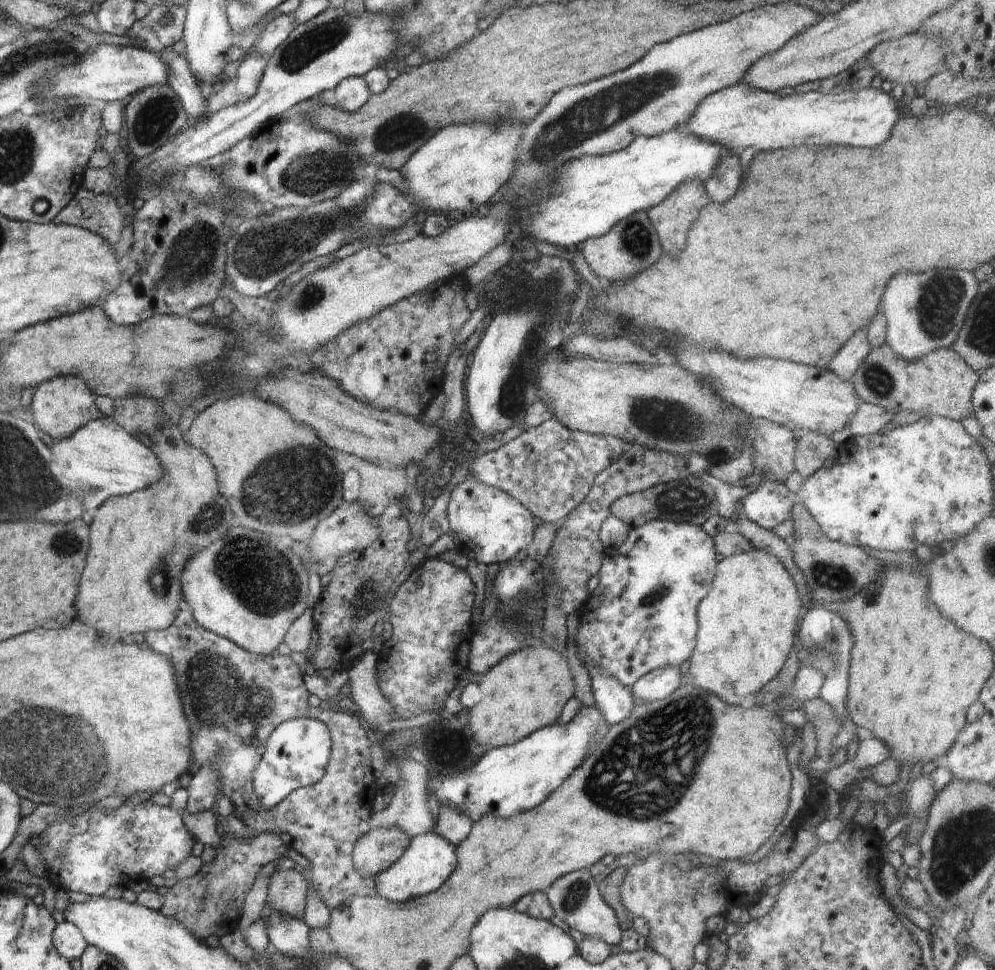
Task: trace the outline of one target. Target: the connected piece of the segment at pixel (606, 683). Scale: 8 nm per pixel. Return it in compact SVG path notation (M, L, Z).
M586 662L585 666L591 678L595 705L602 712L607 726L626 720L635 706L630 689L606 674L600 666L590 665L590 662Z

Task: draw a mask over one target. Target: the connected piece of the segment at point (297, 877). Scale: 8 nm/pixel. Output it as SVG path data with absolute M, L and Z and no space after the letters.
M276 869L270 877L267 901L272 911L302 920L309 891L310 883L300 872Z

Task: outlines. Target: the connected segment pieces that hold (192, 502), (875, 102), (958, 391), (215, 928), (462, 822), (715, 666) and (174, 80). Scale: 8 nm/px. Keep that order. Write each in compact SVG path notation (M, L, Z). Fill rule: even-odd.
M177 426L160 428L160 430L154 428L148 431L147 434L154 443L148 448L156 454L161 467L166 470L166 472L162 472L164 476L142 490L137 490L127 495L108 498L98 508L90 524L90 566L86 566L86 574L82 574L82 594L78 594L78 618L82 618L82 622L86 622L86 626L94 626L94 630L102 630L102 634L106 634L106 642L118 642L118 640L132 642L132 634L144 635L150 630L164 630L174 620L180 601L183 599L180 576L182 576L182 570L184 570L186 562L194 556L194 553L198 554L200 550L204 550L212 542L224 538L226 532L228 532L228 528L232 526L232 512L230 512L228 504L224 502L224 498L218 496L220 492L216 488L217 474L212 462L210 462L210 458L202 450L194 448L189 441L186 442L182 438L182 434Z
M740 81L738 84L709 94L696 106L684 130L714 142L725 150L741 152L746 148L768 152L794 148L800 144L844 144L874 148L890 138L890 132L900 117L900 103L882 90L867 87L861 90L836 89L821 93L810 89L807 93L779 95L766 92Z
M884 342L870 350L851 380L861 402L876 404L892 414L905 410L961 421L975 416L972 396L979 375L952 347L932 350L914 360L904 360Z
M260 832L247 840L222 835L214 862L202 864L195 875L169 888L159 912L181 922L200 942L210 936L220 938L237 928L246 894L254 883L257 871L268 862L285 856L288 849L280 836L270 832Z
M441 804L434 833L442 834L450 844L460 844L470 834L473 822L468 814Z
M755 547L720 560L711 588L697 606L698 634L687 676L694 680L694 686L724 702L740 705L748 694L759 691L782 670L795 644L803 602L784 564ZM736 622L744 622L744 632L732 630Z
M172 48L163 55L168 66L168 84L180 98L187 116L191 122L207 114L207 98L201 93L200 85L190 70L188 59L184 54L175 52Z

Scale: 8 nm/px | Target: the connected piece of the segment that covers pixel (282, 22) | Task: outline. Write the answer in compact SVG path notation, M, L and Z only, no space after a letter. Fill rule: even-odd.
M293 13L282 14L268 23L258 36L251 51L258 50L258 54L269 57L296 28L296 20Z

